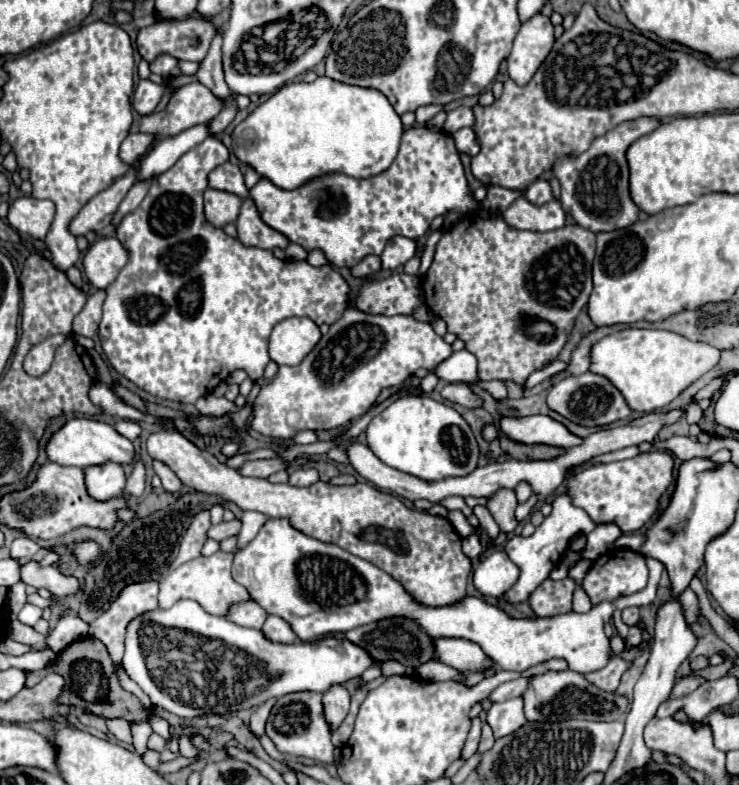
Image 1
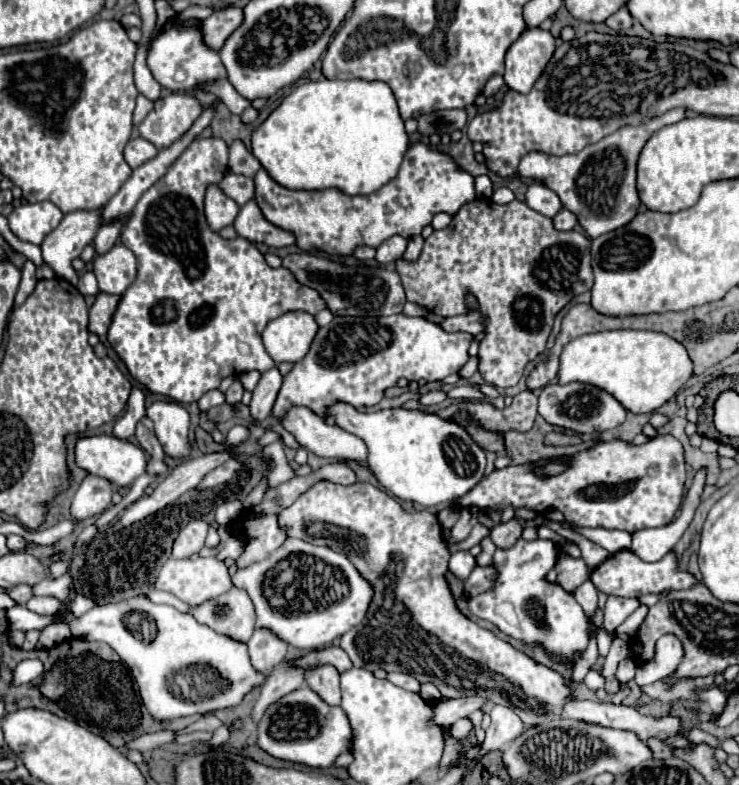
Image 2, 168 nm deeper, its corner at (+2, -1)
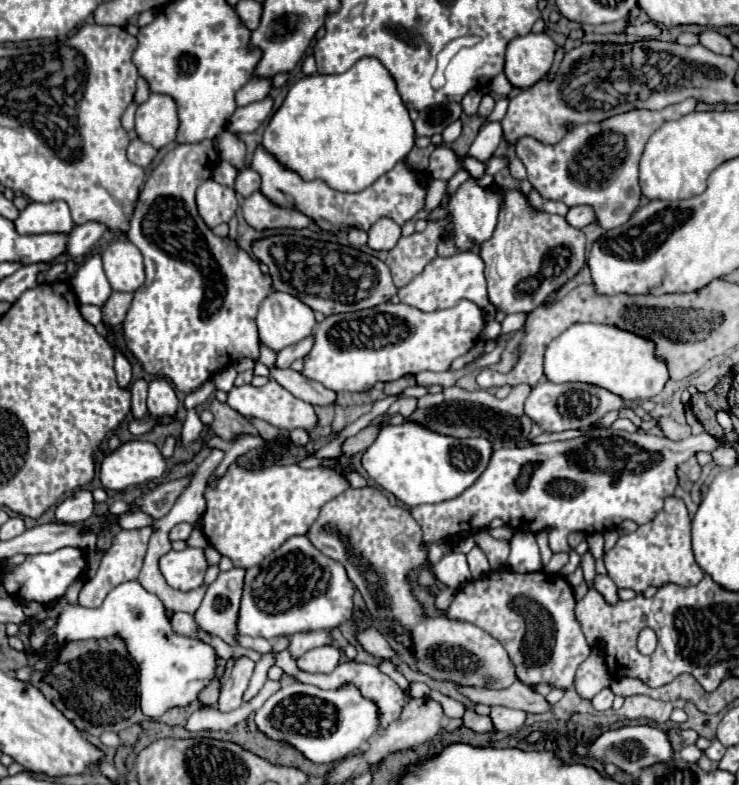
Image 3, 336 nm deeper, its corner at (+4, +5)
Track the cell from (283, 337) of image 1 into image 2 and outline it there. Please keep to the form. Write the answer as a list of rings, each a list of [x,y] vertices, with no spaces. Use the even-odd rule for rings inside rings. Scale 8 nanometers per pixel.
[[[296,310],[296,312],[286,312],[280,318],[268,322],[268,326],[262,332],[262,342],[270,358],[280,364],[280,362],[300,362],[314,336],[318,332],[318,324],[314,316]]]

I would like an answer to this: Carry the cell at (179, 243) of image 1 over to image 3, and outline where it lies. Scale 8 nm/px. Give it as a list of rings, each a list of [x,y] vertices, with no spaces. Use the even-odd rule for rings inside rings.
[[[212,140],[180,144],[166,152],[140,190],[130,232],[126,234],[128,240],[140,248],[146,266],[146,282],[134,292],[132,308],[124,318],[126,344],[148,374],[168,378],[176,390],[186,394],[198,390],[212,378],[212,374],[236,364],[244,356],[256,360],[260,344],[256,312],[264,296],[274,292],[270,276],[260,272],[260,262],[248,252],[240,250],[234,240],[216,236],[198,216],[194,202],[196,188],[200,182],[212,176],[216,162],[218,152],[214,150]]]

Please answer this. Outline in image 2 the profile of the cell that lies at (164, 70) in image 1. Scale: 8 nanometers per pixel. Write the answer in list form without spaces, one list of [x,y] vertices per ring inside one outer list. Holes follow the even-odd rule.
[[[188,20],[192,26],[186,32],[178,32],[176,24],[170,30],[162,30],[160,36],[154,40],[150,52],[148,52],[148,68],[152,76],[160,82],[160,86],[180,92],[180,90],[192,90],[200,82],[210,82],[214,78],[224,78],[226,70],[220,62],[220,56],[216,50],[210,50],[204,46],[202,36],[196,28],[196,20]]]

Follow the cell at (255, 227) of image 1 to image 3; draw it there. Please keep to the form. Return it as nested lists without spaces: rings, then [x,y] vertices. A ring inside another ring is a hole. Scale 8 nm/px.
[[[254,192],[244,200],[244,218],[256,230],[264,228],[306,228],[312,220],[296,208],[280,208],[262,192]]]

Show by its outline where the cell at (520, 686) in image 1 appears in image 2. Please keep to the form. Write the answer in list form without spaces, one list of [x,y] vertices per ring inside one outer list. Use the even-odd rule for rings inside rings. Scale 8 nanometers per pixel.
[[[480,696],[444,700],[434,706],[434,722],[438,722],[442,728],[450,728],[458,718],[470,716],[474,710],[480,710],[486,702],[488,698],[480,698]]]

